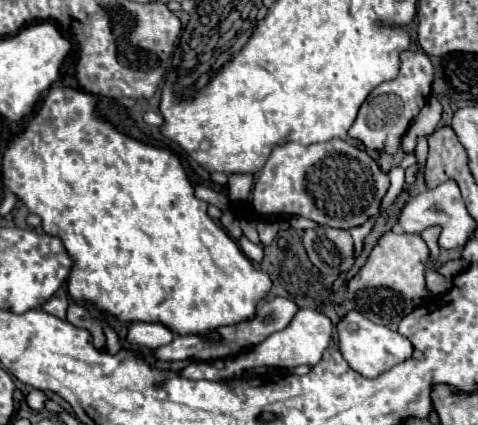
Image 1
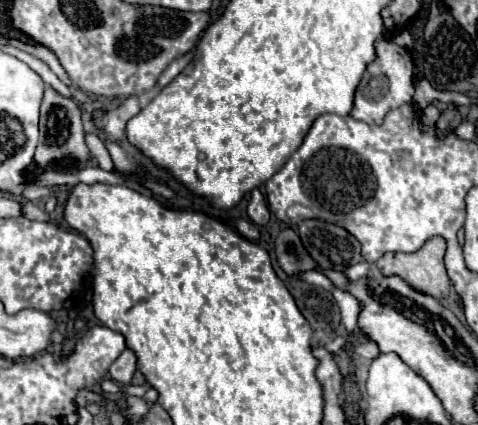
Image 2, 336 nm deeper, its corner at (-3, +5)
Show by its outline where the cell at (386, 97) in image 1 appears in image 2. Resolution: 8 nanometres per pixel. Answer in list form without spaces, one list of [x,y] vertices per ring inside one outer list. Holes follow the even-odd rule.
[[[390,38],[376,40],[376,60],[372,60],[356,88],[354,108],[350,116],[368,124],[380,124],[388,110],[396,110],[414,98],[414,64],[406,48],[394,44]]]

